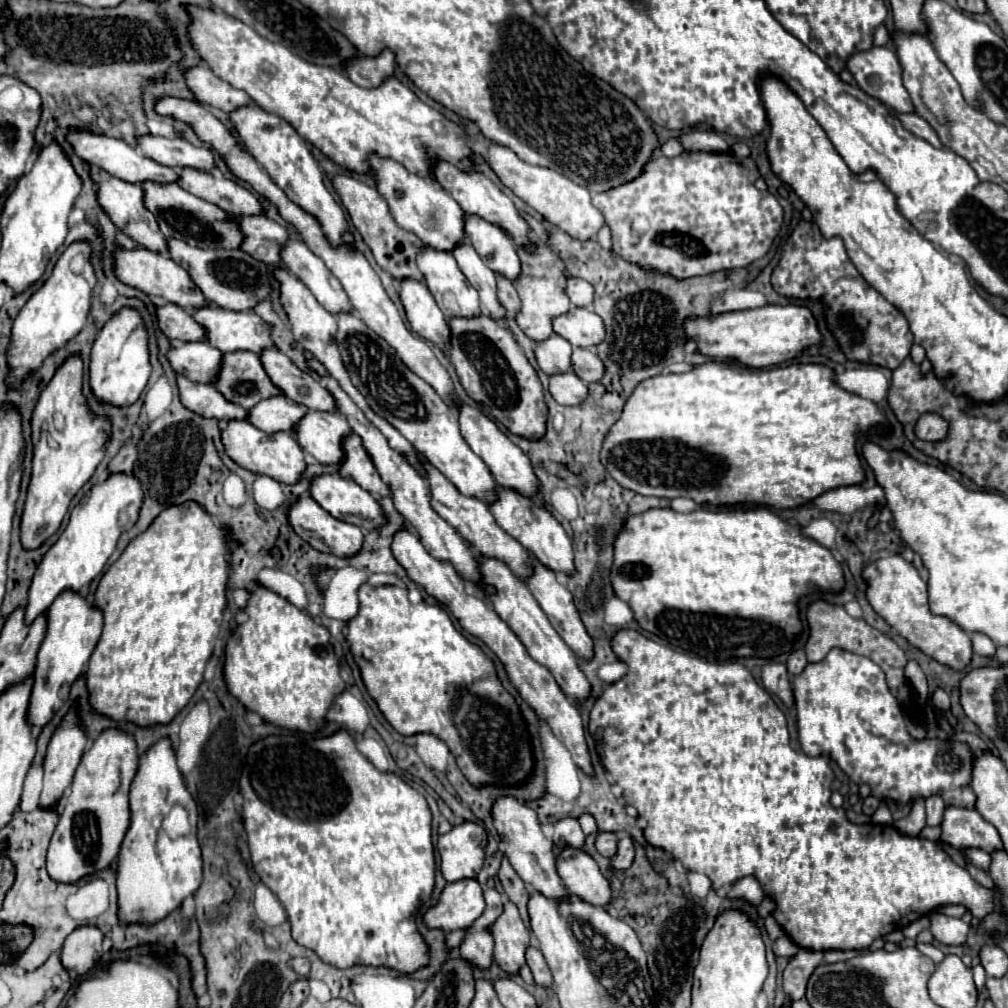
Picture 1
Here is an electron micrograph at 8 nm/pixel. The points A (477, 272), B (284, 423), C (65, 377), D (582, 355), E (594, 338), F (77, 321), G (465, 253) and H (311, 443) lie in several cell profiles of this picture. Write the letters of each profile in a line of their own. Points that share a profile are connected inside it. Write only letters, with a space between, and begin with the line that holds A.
A G
B
C
D
E
F
H

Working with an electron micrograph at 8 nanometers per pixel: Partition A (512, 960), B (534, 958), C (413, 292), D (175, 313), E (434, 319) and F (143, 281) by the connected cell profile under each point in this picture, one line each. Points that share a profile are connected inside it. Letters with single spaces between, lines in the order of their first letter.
A
B
C E
D
F

